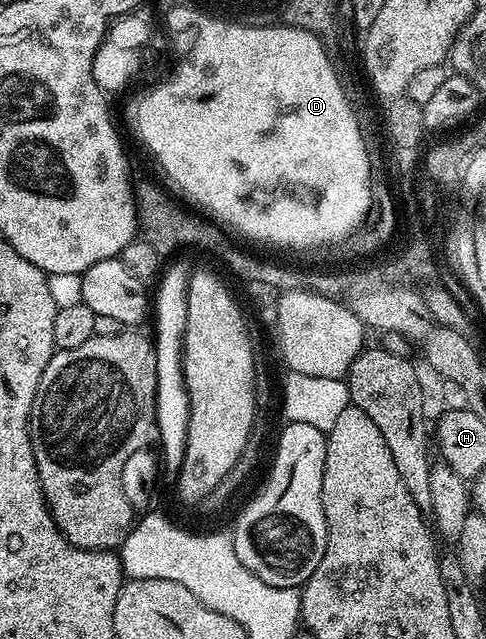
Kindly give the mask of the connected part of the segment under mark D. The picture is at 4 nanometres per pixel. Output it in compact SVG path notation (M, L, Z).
M207 16L204 20L198 20L191 23L190 30L193 30L196 35L191 35L190 45L187 47L186 53L181 58L180 74L174 76L169 73L165 82L157 81L149 94L144 94L140 98L140 103L136 106L136 130L140 133L142 141L148 145L148 150L154 157L160 161L160 166L201 206L204 210L209 210L216 218L221 218L224 222L229 222L232 226L237 226L242 233L248 238L253 238L256 242L269 242L272 246L289 246L292 250L300 250L303 246L320 246L323 242L335 242L340 244L344 238L350 236L356 230L361 229L365 225L368 211L372 208L372 197L370 196L370 167L366 154L366 145L363 143L362 135L359 131L359 123L356 121L354 112L351 110L351 105L347 102L346 94L343 92L342 84L339 82L338 76L331 67L331 62L328 59L328 53L324 51L323 44L316 39L310 32L300 30L296 26L287 24L279 24L280 26L266 26L267 24L245 24L240 20L229 20L217 16Z

